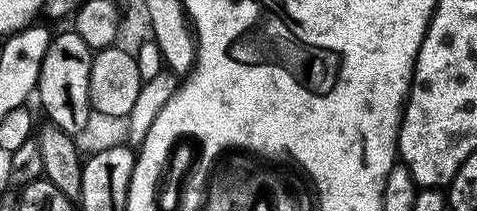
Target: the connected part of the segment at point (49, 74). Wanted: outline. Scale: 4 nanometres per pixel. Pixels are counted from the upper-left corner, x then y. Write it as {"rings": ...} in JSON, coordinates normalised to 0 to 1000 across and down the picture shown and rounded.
{"rings":[[[138,152],[109,185],[99,227],[99,265],[90,265],[86,336],[78,365],[75,460],[86,460],[86,502],[94,517],[101,573],[122,597],[132,626],[161,640],[182,588],[191,507],[187,483],[187,384],[197,242],[166,166]]]}

